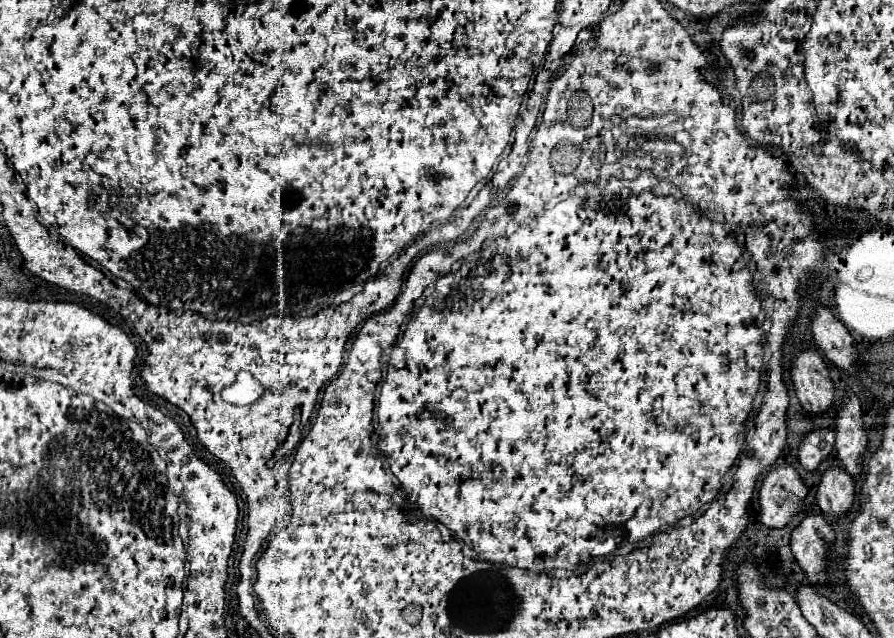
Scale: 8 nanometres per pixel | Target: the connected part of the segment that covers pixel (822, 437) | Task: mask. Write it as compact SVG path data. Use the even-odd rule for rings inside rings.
M820 429L814 433L808 433L802 439L800 451L798 451L798 461L806 471L818 471L820 463L834 451L834 433Z

